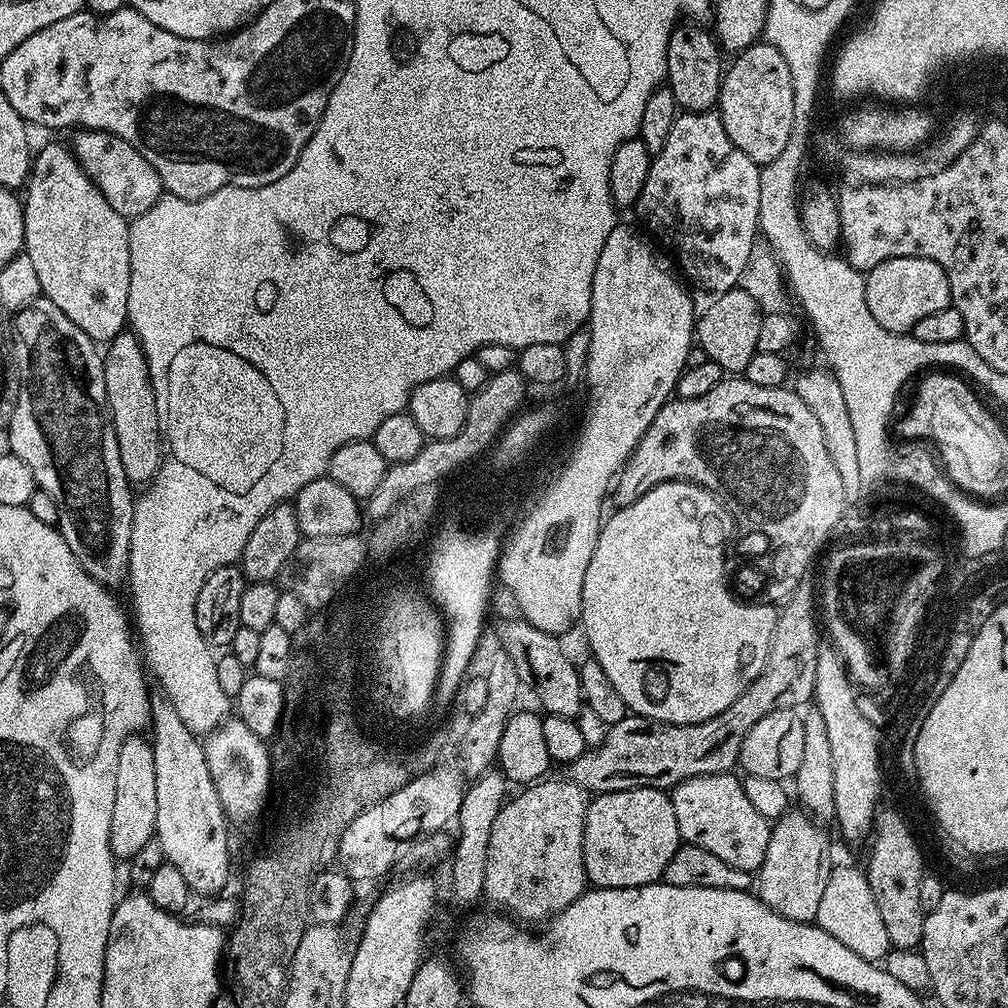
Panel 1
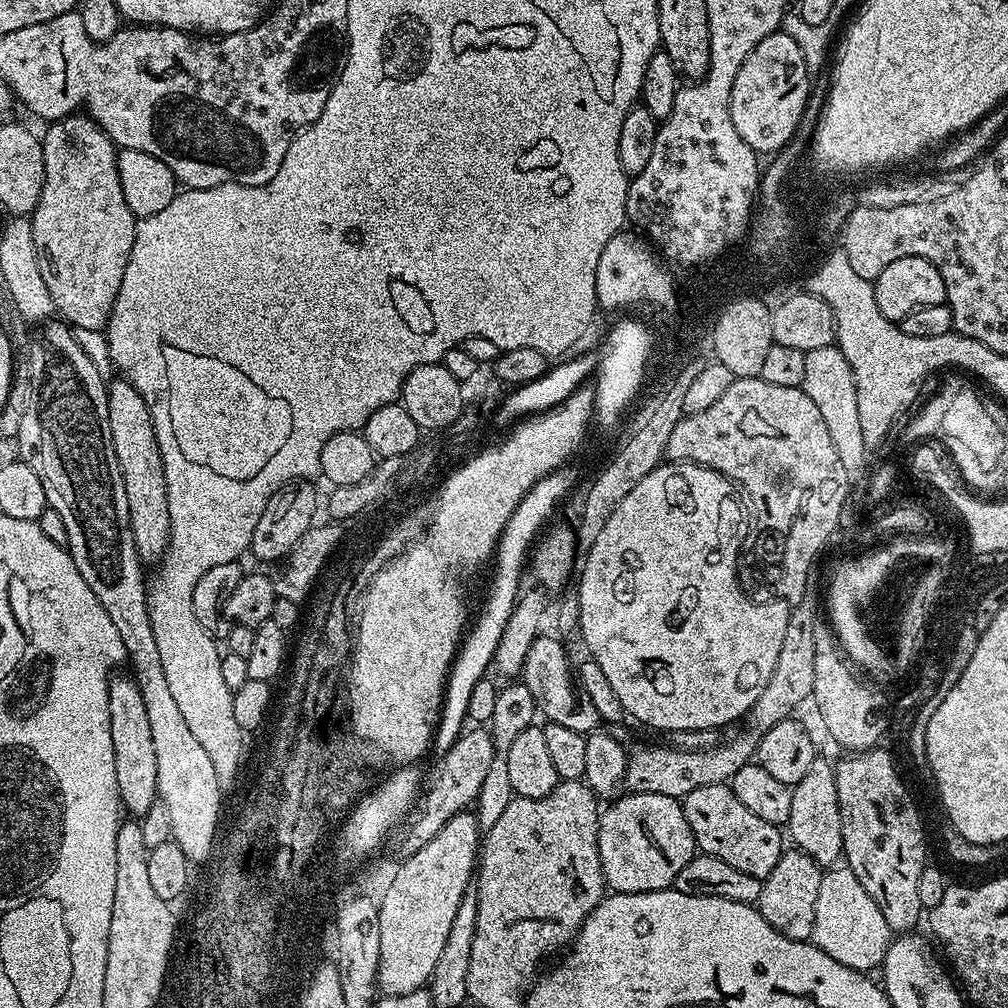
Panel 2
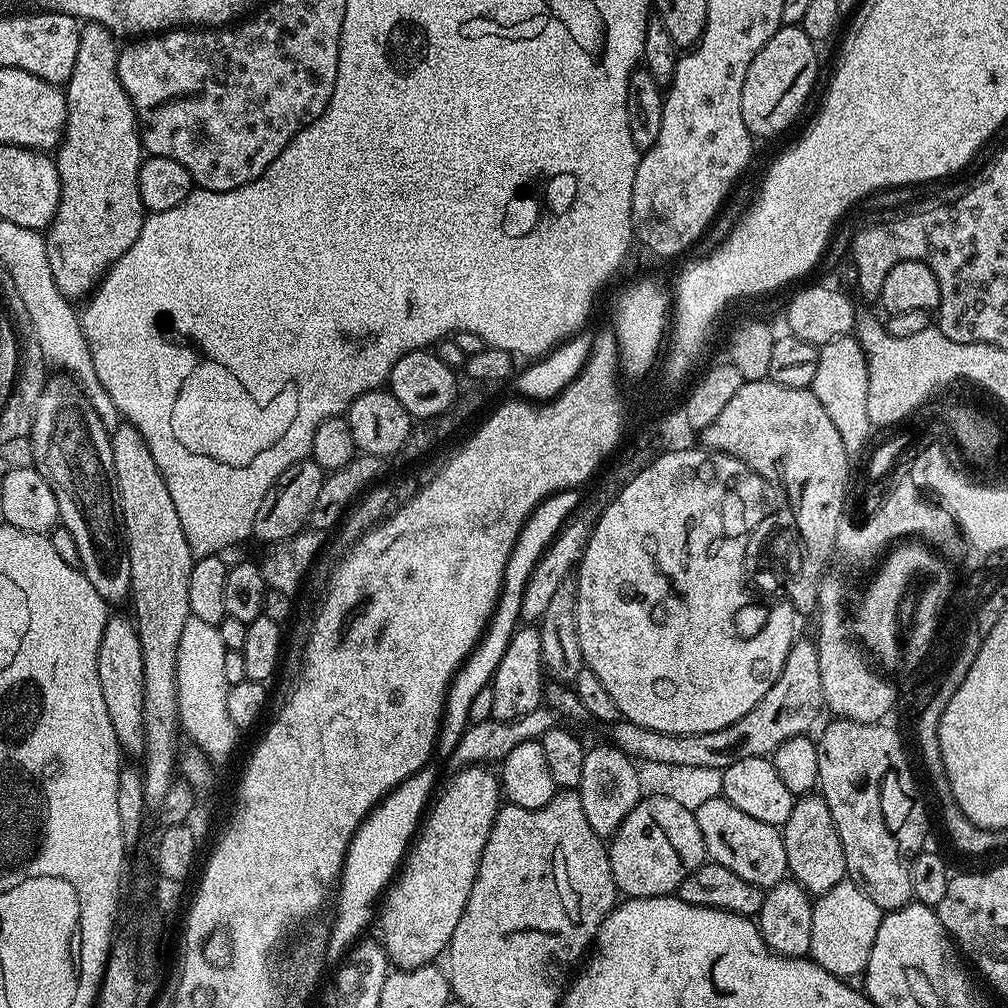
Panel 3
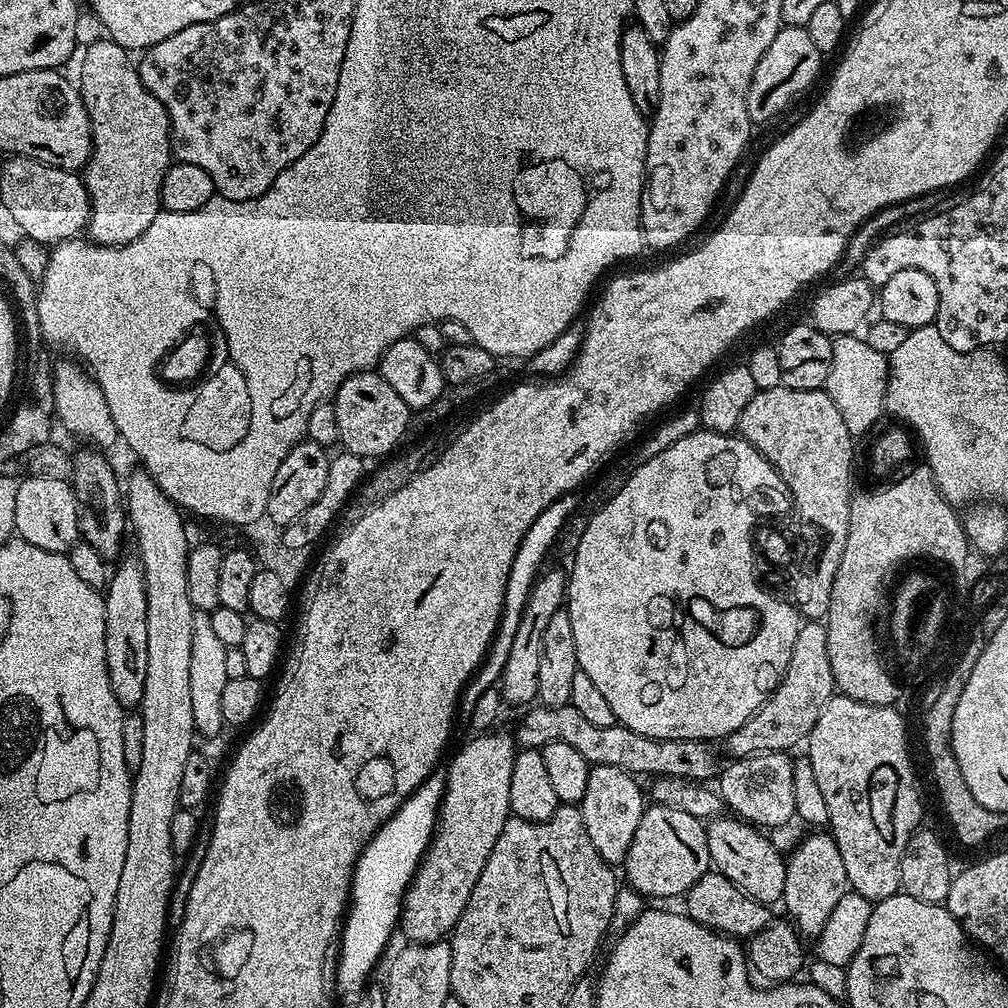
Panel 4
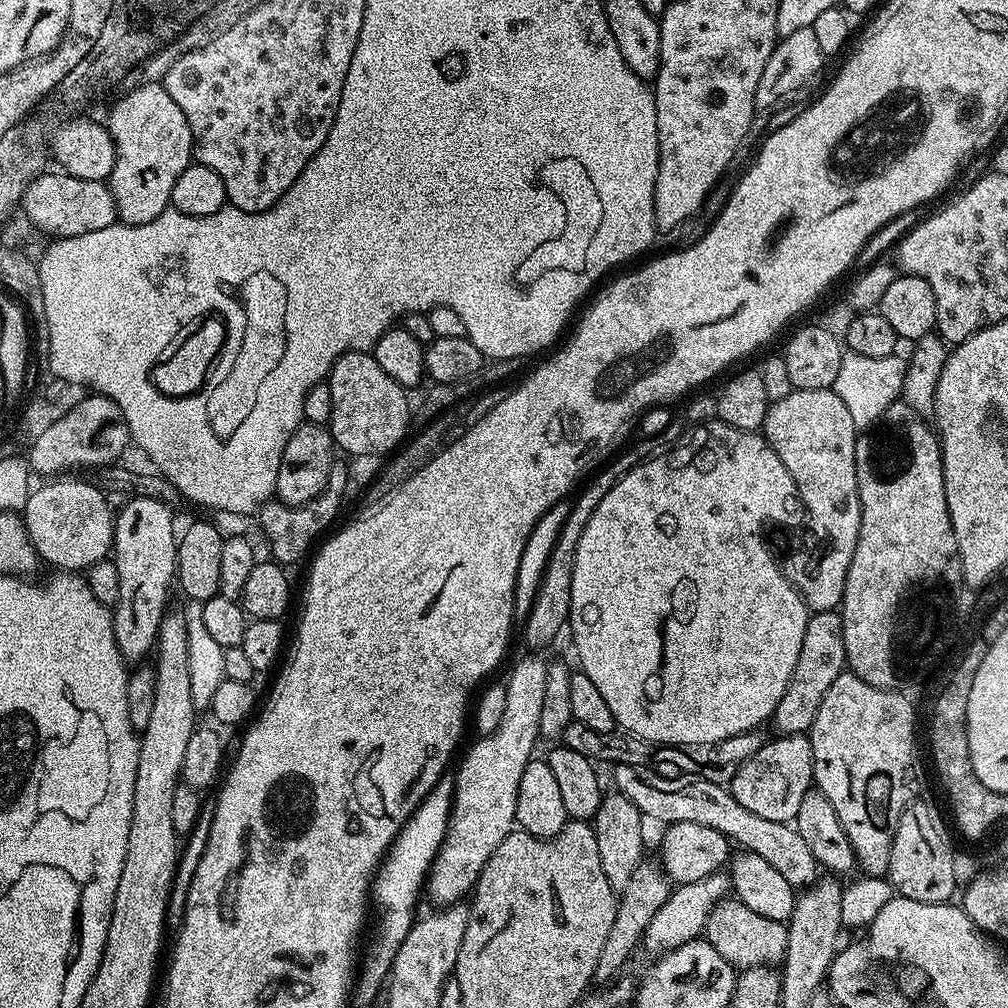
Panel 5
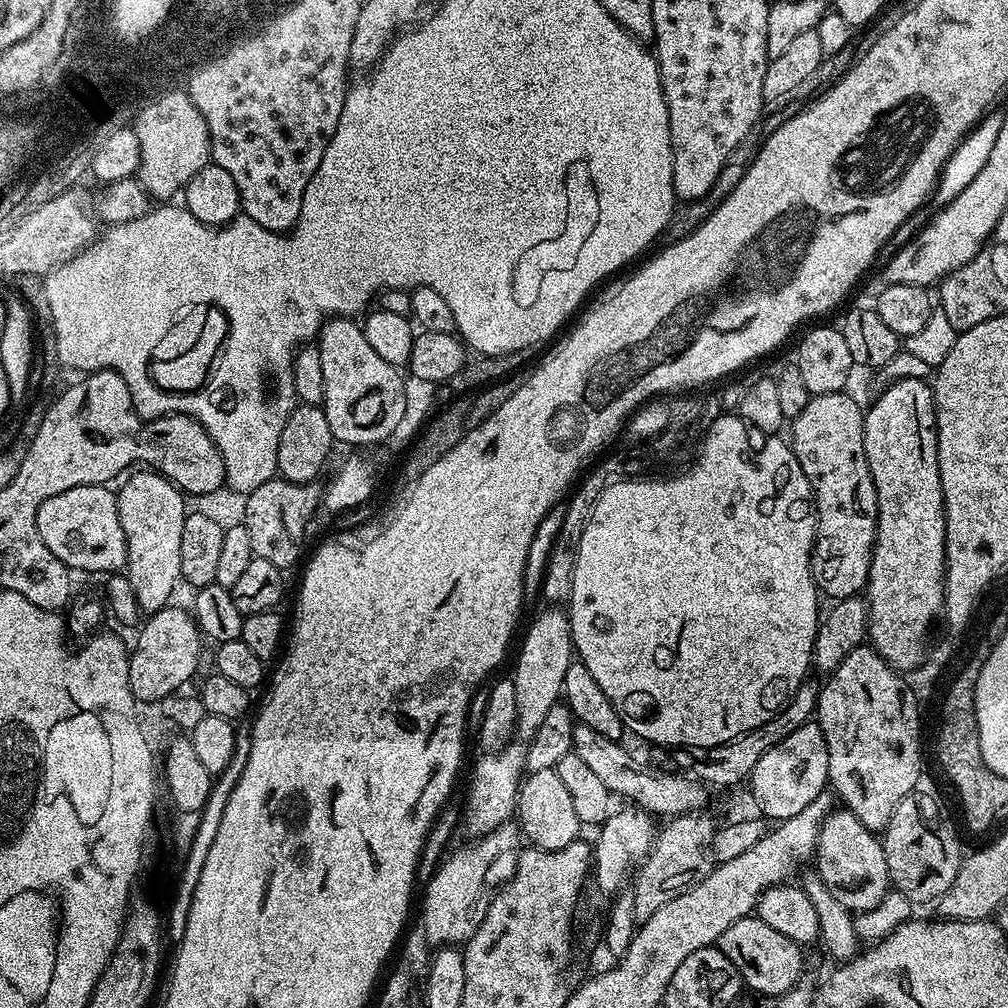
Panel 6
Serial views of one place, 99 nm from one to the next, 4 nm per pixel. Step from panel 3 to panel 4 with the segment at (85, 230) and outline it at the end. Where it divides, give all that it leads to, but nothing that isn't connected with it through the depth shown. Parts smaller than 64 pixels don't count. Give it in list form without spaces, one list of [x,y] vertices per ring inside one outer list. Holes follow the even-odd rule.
[[[101,38],[80,60],[78,87],[92,127],[92,151],[82,169],[84,189],[88,191],[86,232],[91,243],[106,248],[134,242],[154,222],[162,210],[160,187],[173,159],[166,110],[146,90],[137,65],[131,64],[128,56],[122,46]]]

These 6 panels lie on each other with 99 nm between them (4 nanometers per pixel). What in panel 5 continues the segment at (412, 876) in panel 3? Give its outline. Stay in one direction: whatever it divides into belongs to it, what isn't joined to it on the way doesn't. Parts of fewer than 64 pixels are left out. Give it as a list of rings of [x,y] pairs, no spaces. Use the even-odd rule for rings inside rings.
[[[528,654],[532,656],[524,656],[516,665],[512,668],[512,673],[509,674],[508,680],[504,684],[504,689],[506,690],[506,711],[502,713],[502,722],[498,722],[498,730],[494,730],[488,736],[480,736],[477,739],[477,744],[469,750],[464,756],[464,761],[460,764],[460,769],[455,769],[455,782],[456,790],[453,794],[452,802],[452,813],[451,820],[448,824],[448,829],[446,830],[445,840],[441,844],[441,848],[437,852],[437,856],[432,862],[432,868],[429,869],[426,881],[426,896],[429,896],[433,900],[433,905],[436,906],[447,906],[449,904],[454,904],[465,899],[464,895],[471,893],[476,886],[476,880],[482,874],[482,870],[486,866],[486,862],[490,858],[490,854],[494,854],[494,850],[498,850],[498,846],[502,842],[502,838],[506,838],[512,833],[512,831],[517,827],[516,823],[516,807],[518,806],[518,782],[522,782],[522,770],[526,770],[526,766],[534,759],[534,753],[532,752],[536,748],[536,740],[541,739],[540,731],[538,730],[538,718],[542,714],[542,697],[546,691],[546,678],[548,677],[549,665],[547,663],[543,664],[539,660],[539,655]]]

